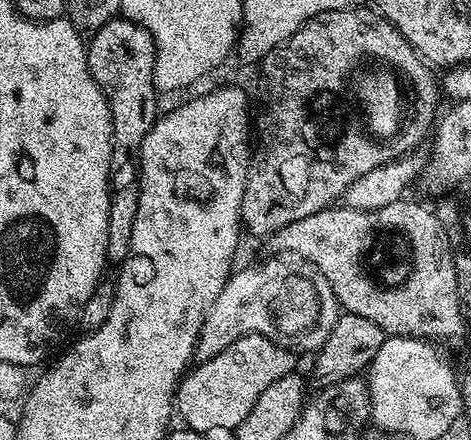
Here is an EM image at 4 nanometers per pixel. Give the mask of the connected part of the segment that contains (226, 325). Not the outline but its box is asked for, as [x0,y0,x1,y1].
[193,254,339,364]

